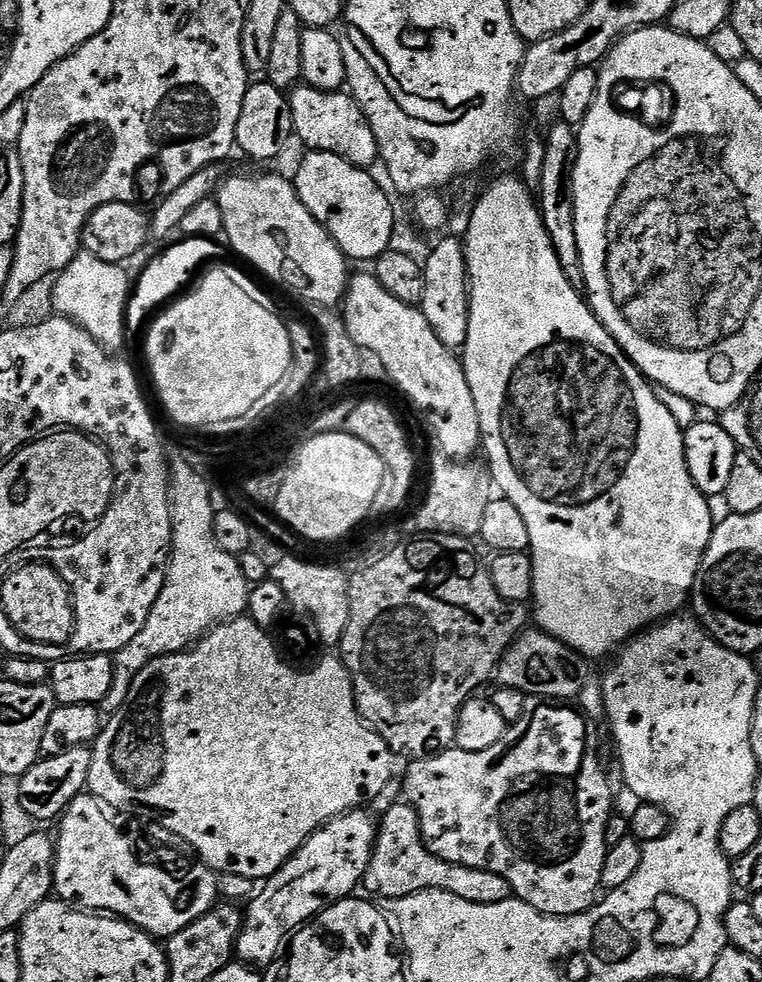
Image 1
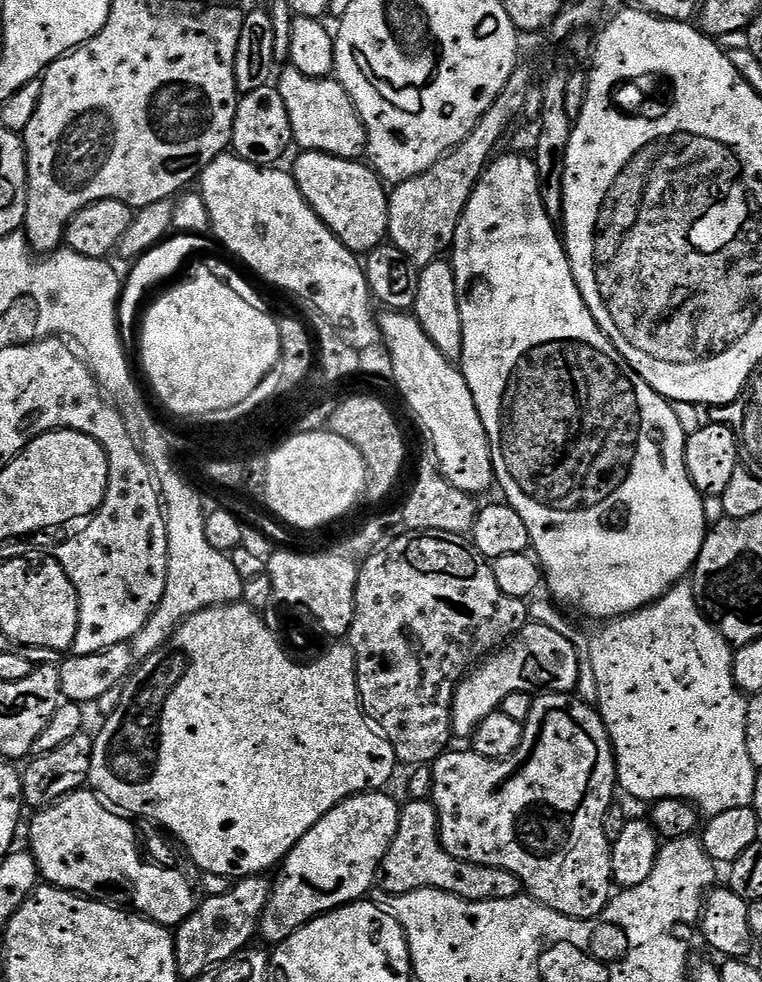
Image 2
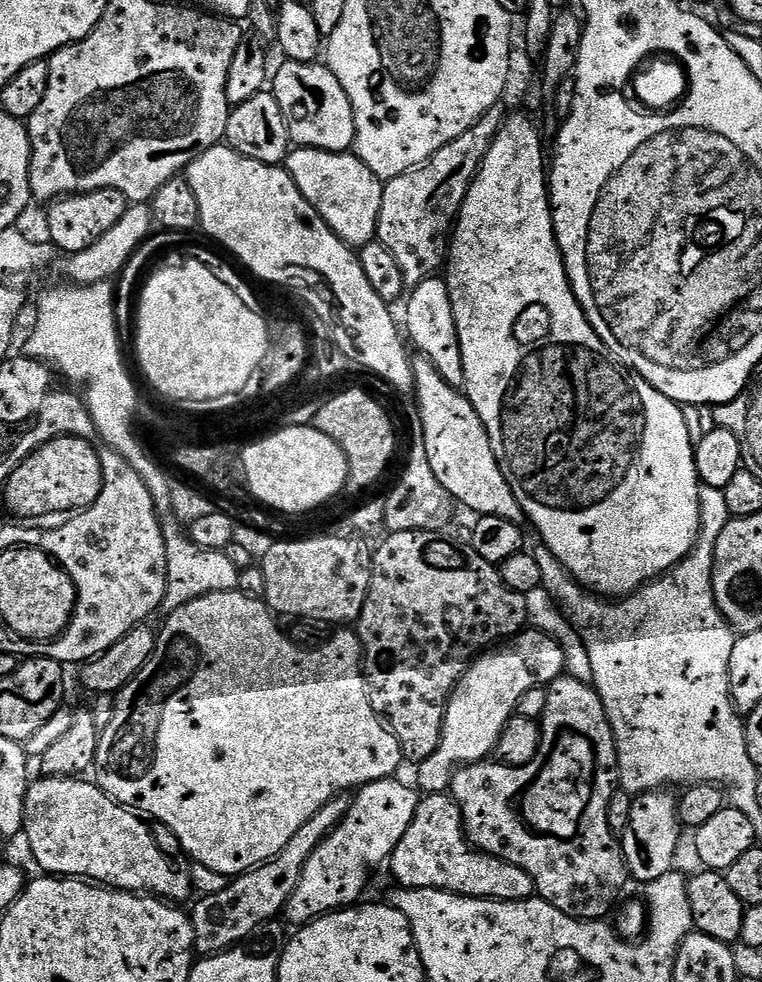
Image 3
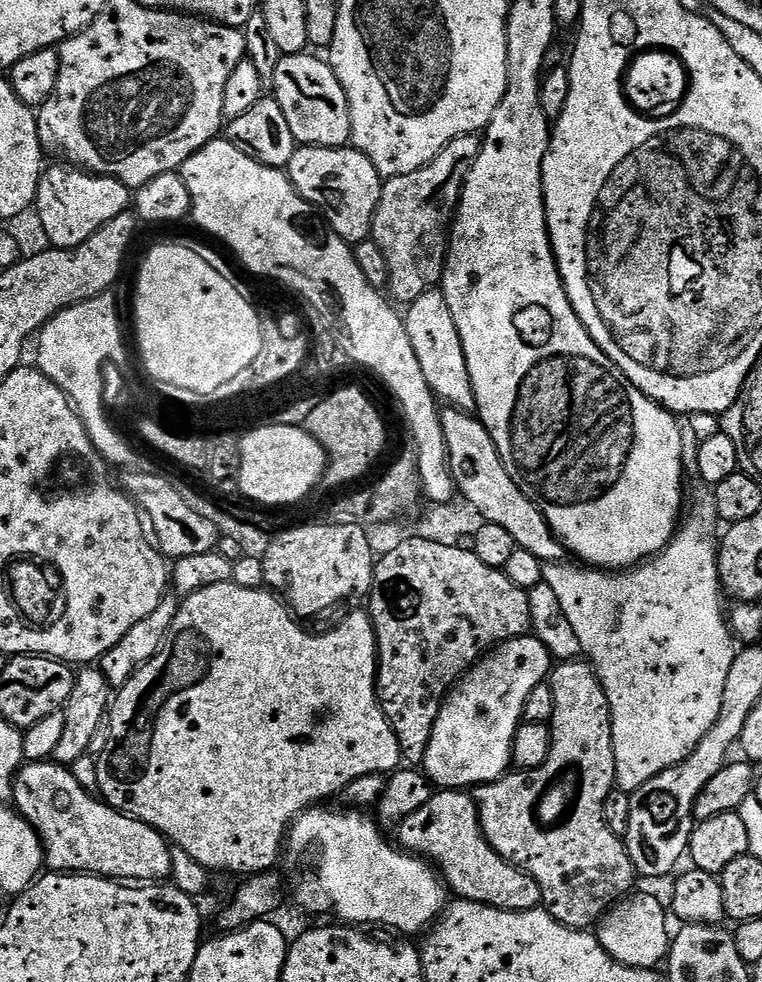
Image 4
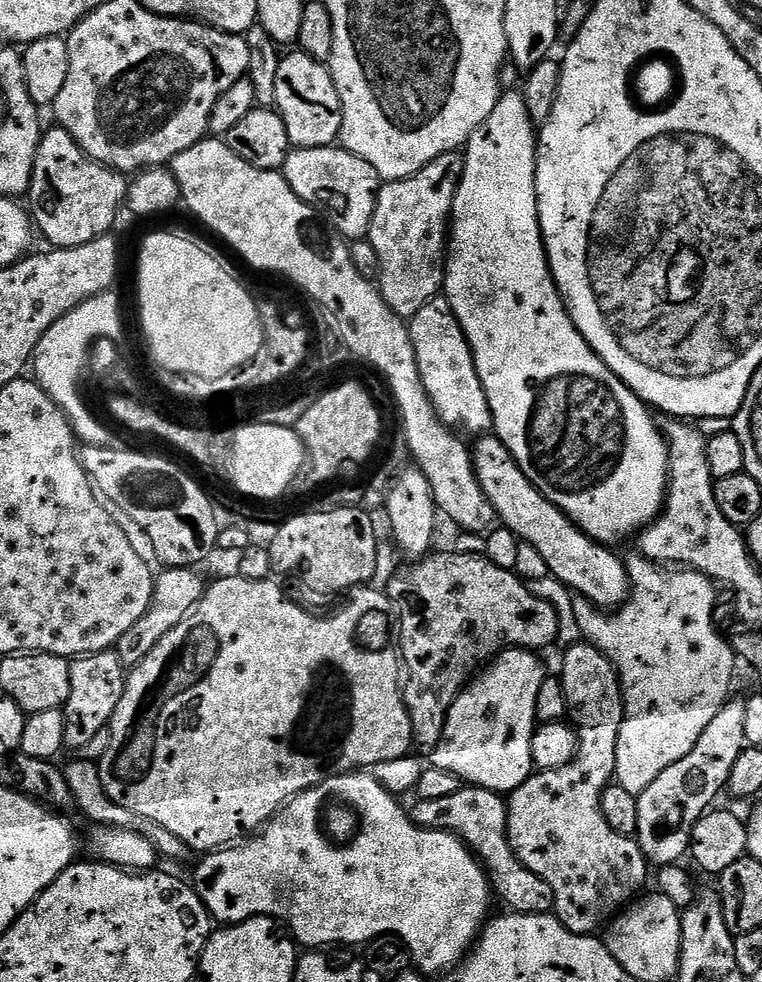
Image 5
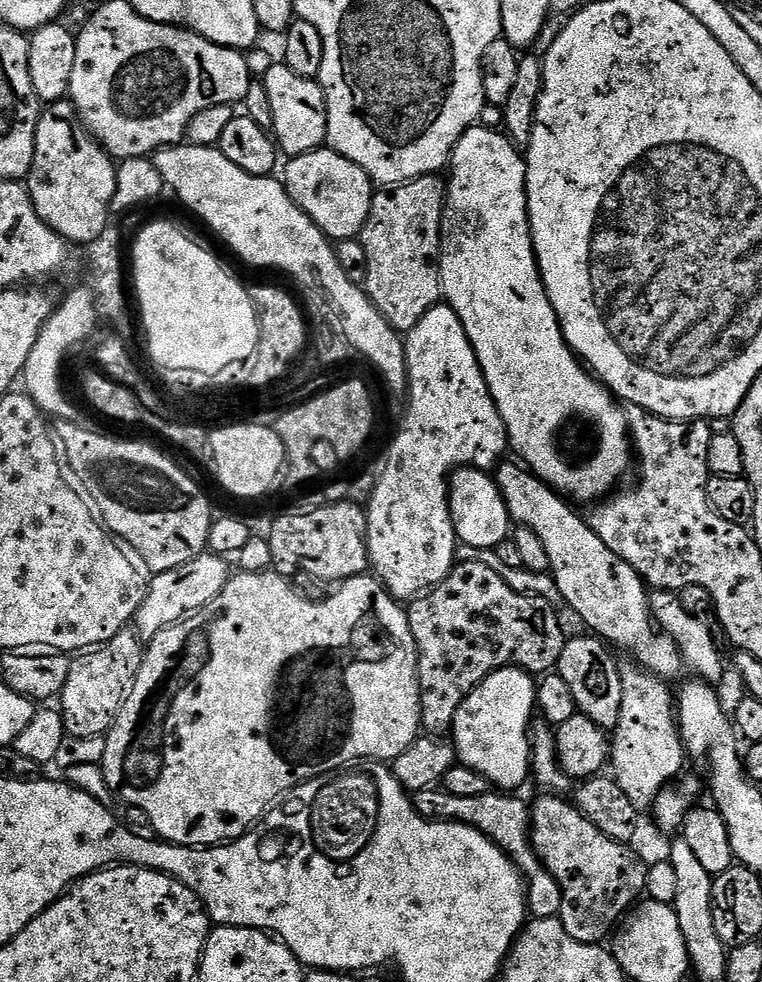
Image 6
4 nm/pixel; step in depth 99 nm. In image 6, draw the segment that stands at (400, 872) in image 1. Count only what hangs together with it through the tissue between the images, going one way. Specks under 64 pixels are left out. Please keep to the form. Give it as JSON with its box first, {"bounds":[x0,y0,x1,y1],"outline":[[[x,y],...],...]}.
{"bounds":[412,787,562,918],"outline":[[[439,787],[427,788],[412,796],[412,805],[427,820],[446,820],[458,824],[468,824],[476,828],[488,840],[499,846],[512,863],[522,869],[526,877],[526,895],[528,911],[536,918],[556,918],[562,906],[562,890],[536,856],[530,839],[530,808],[519,800],[519,795],[505,794],[500,790],[490,790],[476,798],[458,798],[458,794],[450,794]]]}

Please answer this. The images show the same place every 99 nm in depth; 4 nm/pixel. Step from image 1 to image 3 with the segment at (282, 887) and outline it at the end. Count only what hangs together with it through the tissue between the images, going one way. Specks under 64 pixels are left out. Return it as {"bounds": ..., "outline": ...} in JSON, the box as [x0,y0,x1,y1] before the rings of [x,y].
{"bounds":[283,778,421,926],"outline":[[[400,778],[375,780],[365,784],[352,797],[352,805],[346,818],[310,854],[302,866],[298,886],[284,905],[283,915],[292,926],[303,926],[328,912],[355,905],[361,899],[368,875],[380,863],[391,861],[394,846],[402,842],[402,834],[414,822],[414,810],[418,810],[421,793],[406,785]]]}

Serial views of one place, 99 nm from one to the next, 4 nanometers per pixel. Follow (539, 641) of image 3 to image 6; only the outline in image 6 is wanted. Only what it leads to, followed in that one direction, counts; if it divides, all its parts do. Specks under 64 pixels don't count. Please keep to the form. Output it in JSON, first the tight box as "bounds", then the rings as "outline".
{"bounds":[450,668,536,794],"outline":[[[498,668],[473,687],[454,714],[450,743],[456,750],[457,761],[482,774],[493,789],[512,794],[530,780],[529,732],[536,708],[536,686],[533,673],[523,668]]]}

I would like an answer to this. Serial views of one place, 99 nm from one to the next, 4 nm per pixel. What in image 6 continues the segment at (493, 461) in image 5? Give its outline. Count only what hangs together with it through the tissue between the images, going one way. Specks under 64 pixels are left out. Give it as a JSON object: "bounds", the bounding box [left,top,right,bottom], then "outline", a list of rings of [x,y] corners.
{"bounds":[494,463,682,678],"outline":[[[501,463],[495,469],[494,479],[497,487],[500,488],[501,495],[504,496],[505,503],[508,504],[509,517],[519,527],[529,528],[542,540],[542,546],[546,548],[546,558],[550,560],[551,578],[557,584],[564,604],[567,607],[572,607],[573,614],[588,627],[585,629],[591,635],[603,640],[613,649],[621,648],[622,651],[629,652],[636,659],[633,661],[645,672],[650,672],[653,676],[661,678],[678,675],[680,668],[682,669],[680,651],[667,632],[661,632],[659,627],[654,626],[650,607],[650,592],[640,575],[622,558],[618,558],[618,554],[614,554],[614,550],[610,550],[610,546],[606,546],[606,542],[602,542],[602,538],[598,538],[598,534],[594,534],[591,523],[585,517],[583,520],[571,508],[573,505],[565,497],[555,492],[543,480],[538,479],[535,474],[529,472],[527,467],[521,466],[519,463],[516,463],[517,465],[503,464]]]}

